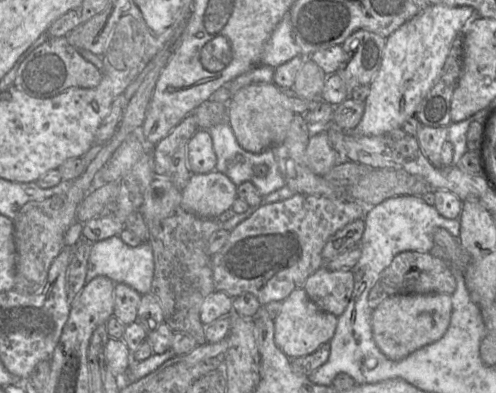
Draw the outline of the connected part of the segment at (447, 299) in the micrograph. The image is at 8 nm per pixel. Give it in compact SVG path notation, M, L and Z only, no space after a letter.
M446 293L396 294L385 298L371 314L373 339L390 360L401 360L416 350L438 341L447 331L452 297Z

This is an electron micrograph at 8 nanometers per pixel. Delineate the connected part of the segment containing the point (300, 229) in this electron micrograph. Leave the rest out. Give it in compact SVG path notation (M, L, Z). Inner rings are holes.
M295 193L290 198L260 204L228 235L224 246L211 255L214 288L235 298L242 293L253 294L261 306L271 301L282 302L292 291L303 287L306 279L324 265L322 250L330 236L348 223L364 218L367 207L355 200Z

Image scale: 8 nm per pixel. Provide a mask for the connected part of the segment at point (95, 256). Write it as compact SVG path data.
M118 236L97 241L92 244L87 264L85 284L96 276L107 276L114 283L124 283L144 295L150 292L154 273L154 258L151 244L146 241L140 245L131 247L125 244Z

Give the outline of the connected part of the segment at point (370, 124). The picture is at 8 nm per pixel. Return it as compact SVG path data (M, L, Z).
M429 5L418 15L408 20L406 23L401 25L397 30L395 30L390 36L386 38L385 47L382 55L382 60L380 63L380 67L373 77L371 83L369 84L369 94L364 101L365 110L361 121L359 124L350 132L346 132L354 135L362 135L362 136L377 136L382 135L384 133L390 132L394 129L402 128L402 125L406 120L410 117L415 116L415 113L423 101L423 99L427 96L428 92L431 90L437 79L439 78L441 71L444 67L448 54L450 52L450 48L454 38L460 33L464 32L465 27L469 24L470 18L476 13L476 9L471 6L457 6L457 7L449 7L445 5Z

